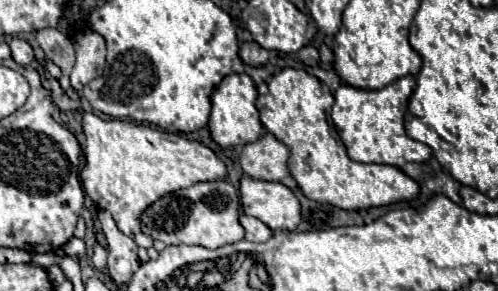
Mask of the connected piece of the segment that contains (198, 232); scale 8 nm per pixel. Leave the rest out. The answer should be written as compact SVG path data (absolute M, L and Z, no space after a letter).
M226 180L198 182L190 188L178 190L174 194L162 196L142 214L142 232L150 234L154 240L170 244L200 244L204 248L220 248L234 244L244 238L244 228L240 226L240 198L236 188Z

